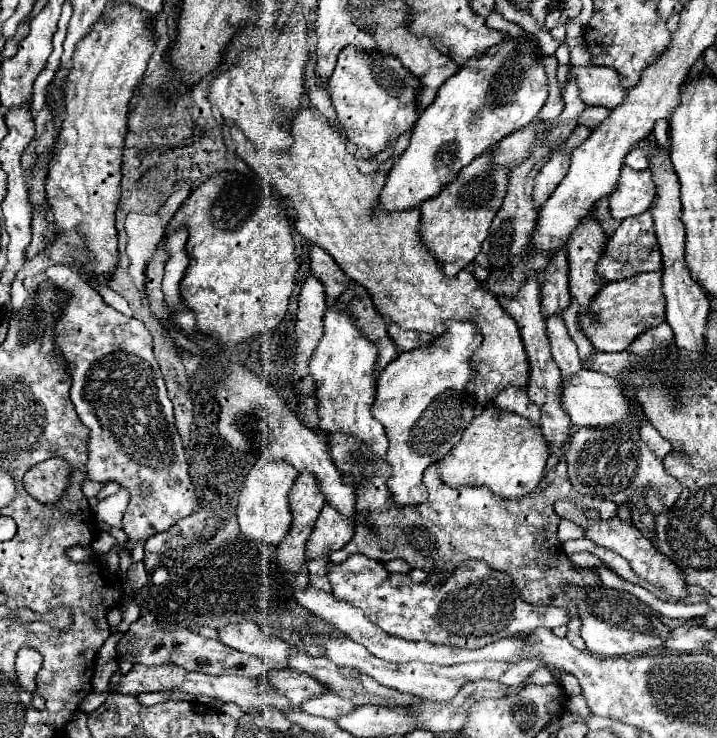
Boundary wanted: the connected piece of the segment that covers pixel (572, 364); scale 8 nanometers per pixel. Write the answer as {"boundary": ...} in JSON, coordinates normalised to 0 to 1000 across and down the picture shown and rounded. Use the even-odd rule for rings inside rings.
{"boundary":[[[764,428],[762,431],[762,455],[767,461],[767,472],[770,472],[770,485],[775,488],[784,512],[792,515],[795,509],[801,509],[812,493],[806,485],[806,474],[801,461],[795,458],[787,434],[781,428]]]}

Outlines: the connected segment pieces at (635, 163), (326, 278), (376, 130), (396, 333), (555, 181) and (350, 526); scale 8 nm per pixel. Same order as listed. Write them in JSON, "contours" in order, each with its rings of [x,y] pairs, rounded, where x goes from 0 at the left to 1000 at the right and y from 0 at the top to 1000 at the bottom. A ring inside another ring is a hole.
{"contours":[[[[884,201],[884,203],[873,211],[873,225],[884,228],[884,230],[901,230],[901,228],[907,228],[907,220],[901,220],[901,203]]],[[[432,331],[432,352],[435,352],[438,374],[444,374],[455,388],[457,412],[466,412],[469,404],[483,393],[483,388],[488,388],[494,382],[485,379],[483,371],[477,369],[477,363],[469,358],[469,352],[441,331]]],[[[483,62],[471,73],[469,92],[457,108],[463,144],[471,154],[474,171],[483,179],[483,187],[497,198],[510,198],[522,209],[533,206],[547,184],[555,187],[583,163],[583,117],[586,111],[561,89],[552,76],[536,70],[510,70],[494,62]]],[[[541,439],[541,455],[547,458],[547,463],[552,463],[552,469],[558,474],[577,474],[583,469],[591,469],[603,461],[600,453],[594,450],[575,450],[575,447],[563,447],[555,439]]],[[[781,192],[770,209],[770,214],[759,222],[759,228],[753,230],[753,236],[745,244],[745,274],[753,282],[759,276],[759,271],[773,260],[773,255],[781,249],[781,244],[789,238],[792,233],[792,222],[795,222],[795,206],[784,203]]],[[[452,683],[430,732],[427,756],[438,756],[449,751],[455,753],[463,745],[474,745],[483,734],[488,734],[491,726],[494,726],[494,707],[480,702],[460,683]]]]}

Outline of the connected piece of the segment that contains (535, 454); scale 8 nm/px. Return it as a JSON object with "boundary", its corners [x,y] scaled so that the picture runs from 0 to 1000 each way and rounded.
{"boundary":[[[681,550],[647,583],[642,599],[611,626],[611,640],[625,659],[681,659],[700,675],[725,675],[742,667],[756,650],[767,604],[756,585],[745,585],[739,569],[717,564],[714,558],[695,558]]]}

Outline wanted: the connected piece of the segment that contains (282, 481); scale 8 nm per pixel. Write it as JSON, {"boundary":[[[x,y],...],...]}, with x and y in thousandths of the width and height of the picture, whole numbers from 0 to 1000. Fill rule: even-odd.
{"boundary":[[[368,615],[354,634],[346,640],[340,650],[340,664],[335,669],[335,683],[332,683],[332,707],[335,707],[335,721],[346,732],[360,732],[368,737],[388,740],[393,729],[404,721],[407,713],[407,694],[402,686],[402,667],[416,645],[416,637],[410,637],[404,629],[396,626],[382,626]]]}

